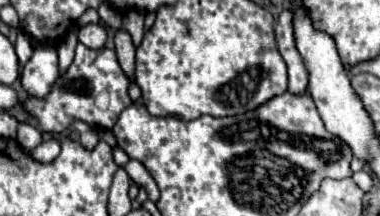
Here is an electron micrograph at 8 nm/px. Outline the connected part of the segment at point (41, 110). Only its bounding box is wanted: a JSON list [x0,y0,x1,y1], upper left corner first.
[23,44,131,134]

